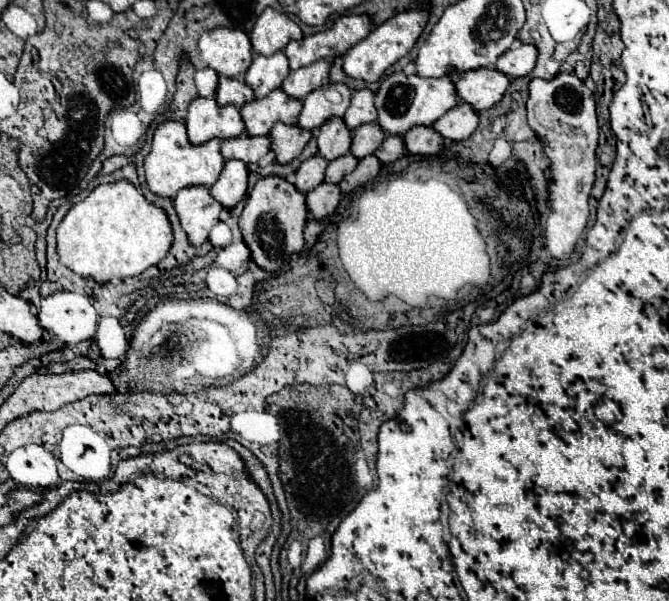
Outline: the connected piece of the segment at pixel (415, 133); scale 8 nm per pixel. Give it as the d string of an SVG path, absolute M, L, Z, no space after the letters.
M413 126L405 134L405 146L411 154L439 154L445 148L445 138L433 126Z

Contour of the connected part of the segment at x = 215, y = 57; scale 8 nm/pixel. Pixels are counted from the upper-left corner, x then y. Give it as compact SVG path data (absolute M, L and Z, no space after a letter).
M213 28L199 38L201 60L229 78L241 78L253 60L249 34L239 28Z

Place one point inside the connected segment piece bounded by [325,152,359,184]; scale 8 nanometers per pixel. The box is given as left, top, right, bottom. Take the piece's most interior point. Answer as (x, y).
(337, 168)

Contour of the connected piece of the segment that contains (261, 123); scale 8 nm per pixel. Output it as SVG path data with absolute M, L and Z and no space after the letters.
M277 88L269 96L241 106L241 118L247 126L247 134L265 136L277 120L293 124L301 112L301 106L299 98L291 98L283 92L283 88Z

